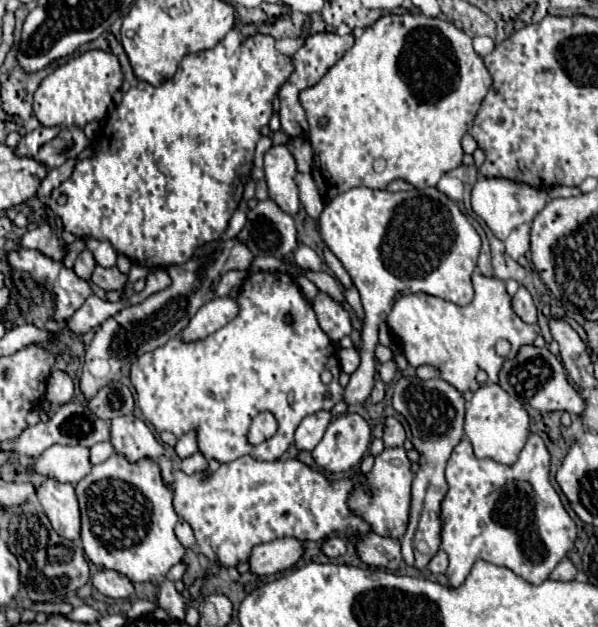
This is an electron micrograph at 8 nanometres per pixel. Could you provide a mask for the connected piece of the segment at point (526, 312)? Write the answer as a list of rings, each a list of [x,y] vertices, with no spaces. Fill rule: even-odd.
[[[520,287],[516,291],[516,295],[512,297],[512,307],[522,321],[536,323],[536,305],[534,305],[534,299],[526,287]]]

